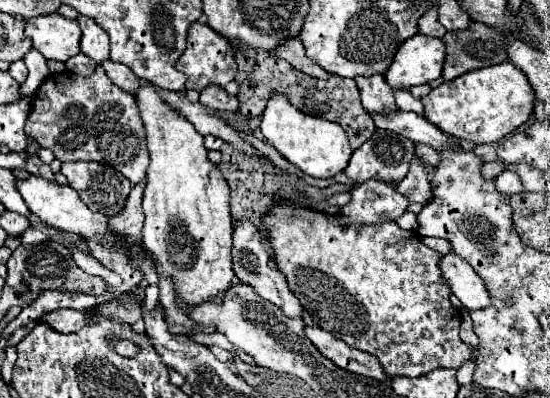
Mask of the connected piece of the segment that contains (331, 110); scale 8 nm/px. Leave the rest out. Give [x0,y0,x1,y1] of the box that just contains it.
[238,55,376,149]

